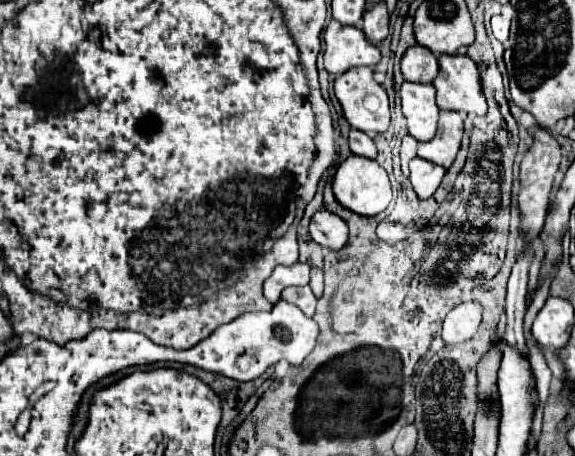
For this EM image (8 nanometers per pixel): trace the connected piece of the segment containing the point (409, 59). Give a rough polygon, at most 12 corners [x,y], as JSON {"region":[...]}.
{"region":[[415,45],[401,59],[405,81],[431,83],[437,57]]}

